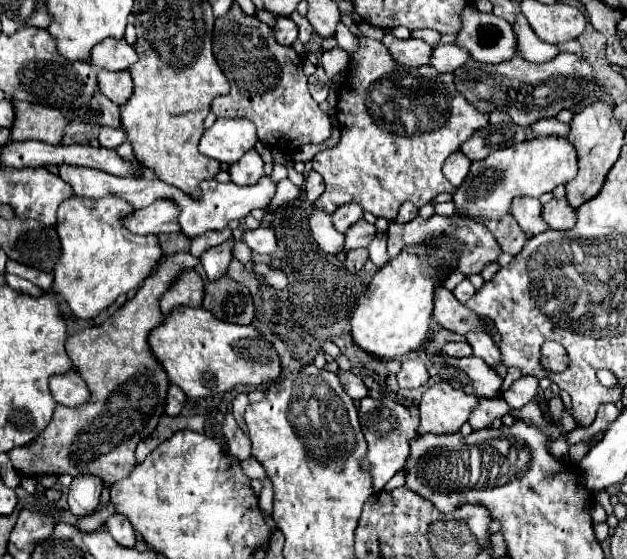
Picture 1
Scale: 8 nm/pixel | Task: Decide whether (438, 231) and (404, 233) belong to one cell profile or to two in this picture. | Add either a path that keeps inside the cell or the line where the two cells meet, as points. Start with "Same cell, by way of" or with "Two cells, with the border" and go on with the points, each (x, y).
Same cell, by way of (423, 229)

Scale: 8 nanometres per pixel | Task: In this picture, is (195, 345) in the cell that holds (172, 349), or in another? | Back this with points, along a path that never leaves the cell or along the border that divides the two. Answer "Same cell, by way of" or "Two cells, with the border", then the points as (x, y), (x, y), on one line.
Same cell, by way of (179, 345), (191, 337)

